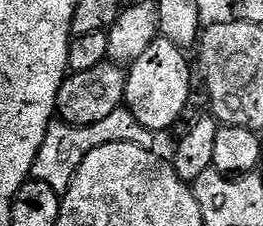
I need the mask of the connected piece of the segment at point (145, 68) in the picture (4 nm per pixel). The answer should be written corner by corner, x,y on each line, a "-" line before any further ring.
159,36
152,47
148,47
148,51
128,67
125,108
130,109
132,115
136,115
136,119
156,135
172,128
190,101
190,61
186,56
176,43

